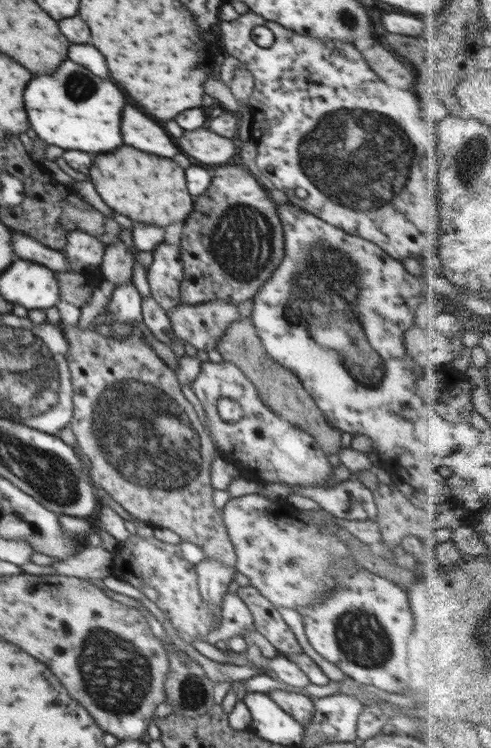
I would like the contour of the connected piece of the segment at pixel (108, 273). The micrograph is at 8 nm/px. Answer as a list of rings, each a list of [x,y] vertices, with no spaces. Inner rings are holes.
[[[122,241],[106,245],[99,268],[105,278],[115,286],[131,282],[132,266],[134,266],[132,254],[131,248]]]

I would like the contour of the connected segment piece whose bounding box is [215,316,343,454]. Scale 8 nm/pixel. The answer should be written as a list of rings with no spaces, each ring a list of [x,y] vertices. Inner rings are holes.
[[[240,316],[238,321],[232,322],[226,333],[222,335],[222,339],[216,344],[215,349],[222,355],[225,362],[230,362],[242,370],[242,373],[250,379],[252,385],[258,390],[264,405],[268,406],[274,414],[310,433],[326,454],[339,452],[343,431],[333,427],[327,421],[324,413],[317,408],[313,398],[304,390],[303,383],[294,372],[284,369],[280,364],[270,359],[260,337],[258,337],[251,317]]]

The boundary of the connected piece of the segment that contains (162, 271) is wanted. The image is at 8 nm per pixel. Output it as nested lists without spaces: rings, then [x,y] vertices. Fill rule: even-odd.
[[[164,241],[153,251],[153,263],[147,268],[151,296],[168,313],[181,304],[180,283],[184,276],[180,249]]]

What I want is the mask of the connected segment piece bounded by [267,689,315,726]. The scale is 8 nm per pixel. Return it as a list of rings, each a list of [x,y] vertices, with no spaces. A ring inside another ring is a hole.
[[[273,689],[267,695],[302,726],[307,725],[314,714],[314,699],[308,694]]]

